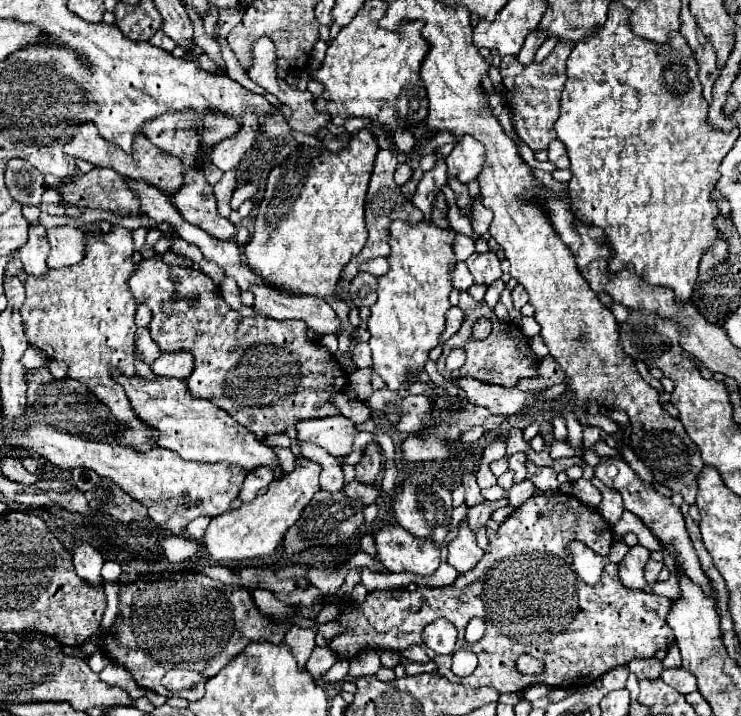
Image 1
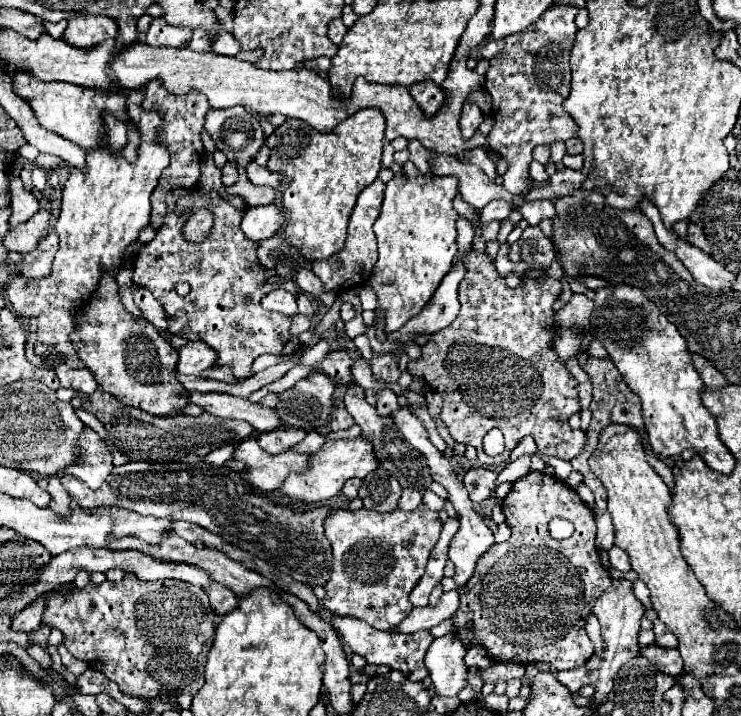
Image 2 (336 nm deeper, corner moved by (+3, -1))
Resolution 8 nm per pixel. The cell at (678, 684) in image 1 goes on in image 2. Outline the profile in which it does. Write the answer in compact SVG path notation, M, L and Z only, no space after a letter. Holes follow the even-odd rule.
M649 644L649 646L643 646L639 652L641 656L655 662L659 670L665 670L665 674L671 674L677 678L683 670L683 660L677 648L663 648L659 644Z

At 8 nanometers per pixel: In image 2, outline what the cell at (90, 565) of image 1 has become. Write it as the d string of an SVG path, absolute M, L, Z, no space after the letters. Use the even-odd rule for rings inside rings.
M49 476L47 480L49 480L49 488L47 488L47 492L51 494L49 508L55 510L57 514L67 514L67 510L71 510L71 508L69 508L71 498L69 498L69 494L65 492L65 488L61 486L61 480L59 480L57 476Z

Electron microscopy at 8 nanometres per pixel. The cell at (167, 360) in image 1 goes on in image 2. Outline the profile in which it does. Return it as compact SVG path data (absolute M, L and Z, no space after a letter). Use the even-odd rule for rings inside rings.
M187 342L187 346L179 350L177 370L181 374L199 376L203 370L213 366L215 360L217 360L217 352L211 350L211 346L207 346L205 342Z

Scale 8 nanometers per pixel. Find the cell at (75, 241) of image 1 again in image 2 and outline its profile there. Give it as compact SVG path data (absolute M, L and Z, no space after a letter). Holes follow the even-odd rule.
M49 210L35 212L27 222L11 228L3 238L3 246L7 250L15 250L19 254L27 254L37 248L39 240L51 230L51 214Z

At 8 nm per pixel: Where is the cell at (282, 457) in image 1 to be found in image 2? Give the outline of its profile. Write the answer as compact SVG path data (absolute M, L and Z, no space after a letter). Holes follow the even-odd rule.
M273 430L273 432L263 432L257 436L259 446L269 452L269 454L281 454L283 450L289 450L293 444L303 442L303 438L307 436L305 430Z

